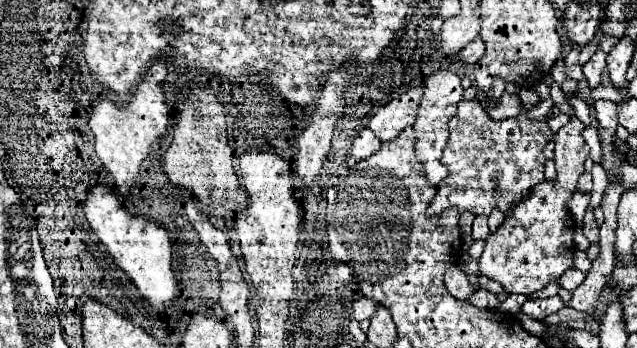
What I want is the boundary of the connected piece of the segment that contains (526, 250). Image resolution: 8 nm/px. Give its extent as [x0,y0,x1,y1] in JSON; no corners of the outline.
[478,118,588,294]

